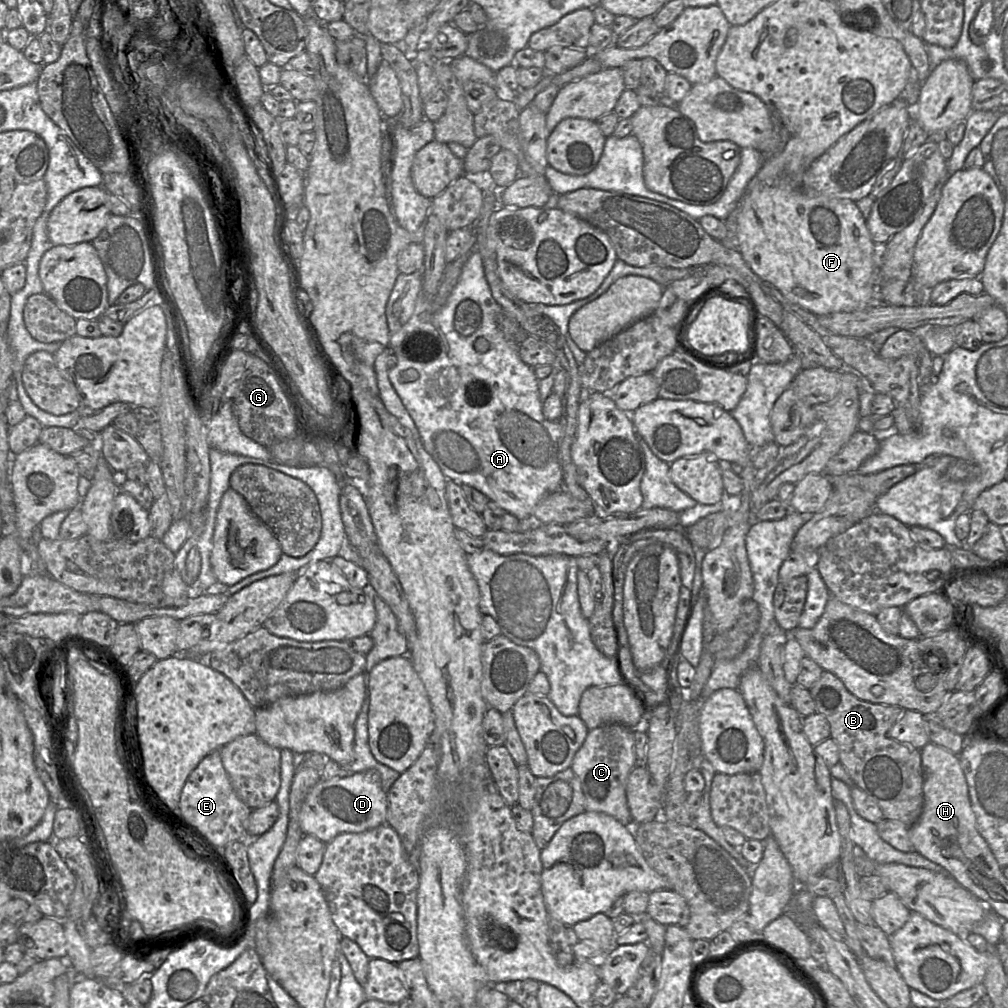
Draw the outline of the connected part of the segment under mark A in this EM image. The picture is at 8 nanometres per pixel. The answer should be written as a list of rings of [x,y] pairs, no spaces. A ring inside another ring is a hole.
[[[485,181],[483,205],[472,227],[476,235],[476,247],[470,253],[443,307],[434,308],[433,296],[422,292],[423,268],[411,274],[398,274],[385,310],[390,333],[389,346],[397,357],[396,365],[388,370],[388,377],[412,418],[424,449],[446,479],[479,490],[522,521],[532,520],[535,506],[545,495],[564,490],[562,468],[558,460],[562,425],[559,420],[550,421],[544,417],[539,380],[534,369],[521,360],[518,345],[506,340],[497,325],[497,316],[502,308],[492,296],[480,249],[485,247],[490,217],[499,206],[500,190]],[[396,301],[402,306],[399,318],[392,314],[392,305]],[[478,338],[489,342],[487,352],[479,353],[475,350],[474,344]]]

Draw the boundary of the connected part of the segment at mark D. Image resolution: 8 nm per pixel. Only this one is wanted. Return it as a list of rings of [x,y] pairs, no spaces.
[[[376,770],[350,773],[344,777],[320,779],[307,793],[299,814],[299,824],[303,835],[312,835],[325,844],[340,833],[360,833],[386,823],[387,792],[381,786]]]

